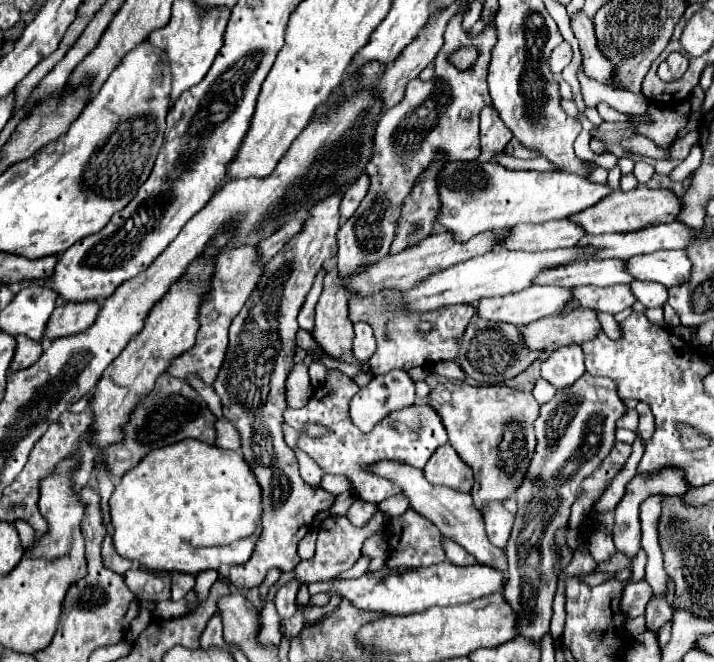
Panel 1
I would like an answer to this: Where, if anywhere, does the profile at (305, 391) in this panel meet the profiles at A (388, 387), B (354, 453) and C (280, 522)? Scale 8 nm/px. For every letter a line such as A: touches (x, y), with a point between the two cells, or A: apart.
A: apart
B: touches (301, 406)
C: touches (286, 387)

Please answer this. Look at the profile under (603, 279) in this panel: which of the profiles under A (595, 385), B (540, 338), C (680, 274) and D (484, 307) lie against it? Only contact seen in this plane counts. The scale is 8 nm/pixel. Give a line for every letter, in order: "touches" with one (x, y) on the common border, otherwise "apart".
A: apart
B: apart
C: touches (628, 272)
D: touches (553, 285)

